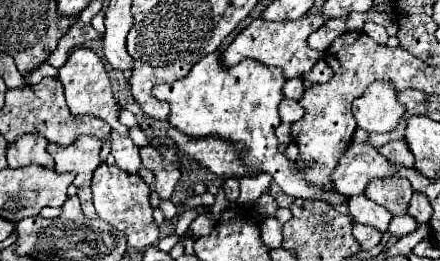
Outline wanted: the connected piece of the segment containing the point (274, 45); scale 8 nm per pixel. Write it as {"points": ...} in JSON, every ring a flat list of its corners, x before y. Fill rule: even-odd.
{"points":[[302,16,300,20,288,20,288,22,262,22,262,20,254,20,250,26,246,26,236,38,234,42,222,52,222,68,230,68,238,62,242,62,244,58,252,58,264,66,276,66,282,68,284,78,298,78,306,72,312,70,314,62,318,62,324,54,310,50,306,38,318,30,324,24,322,16]]}

